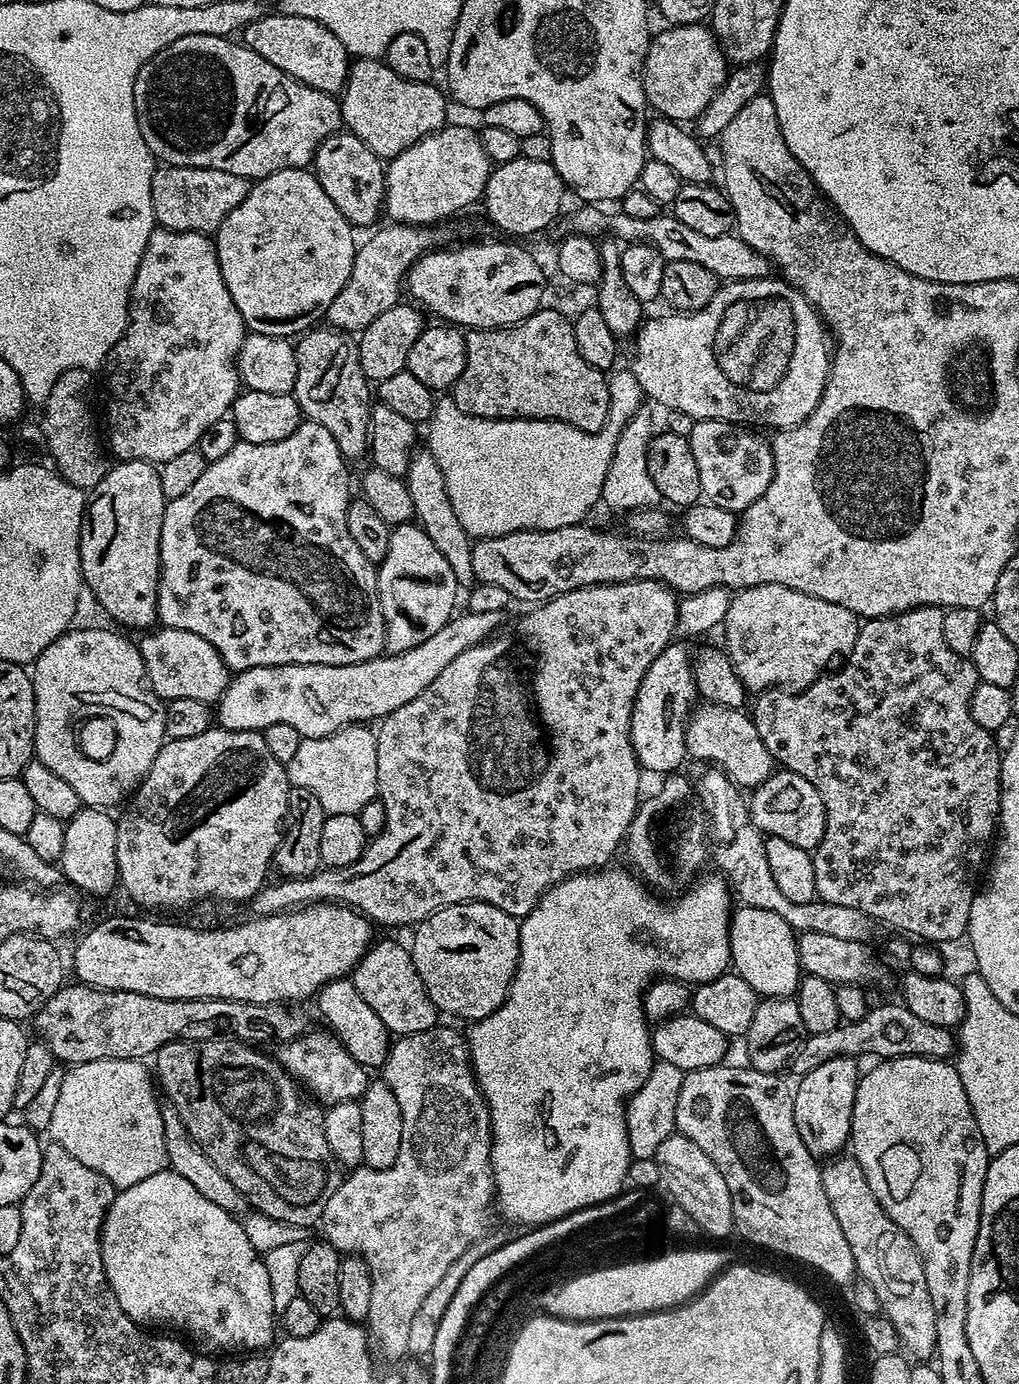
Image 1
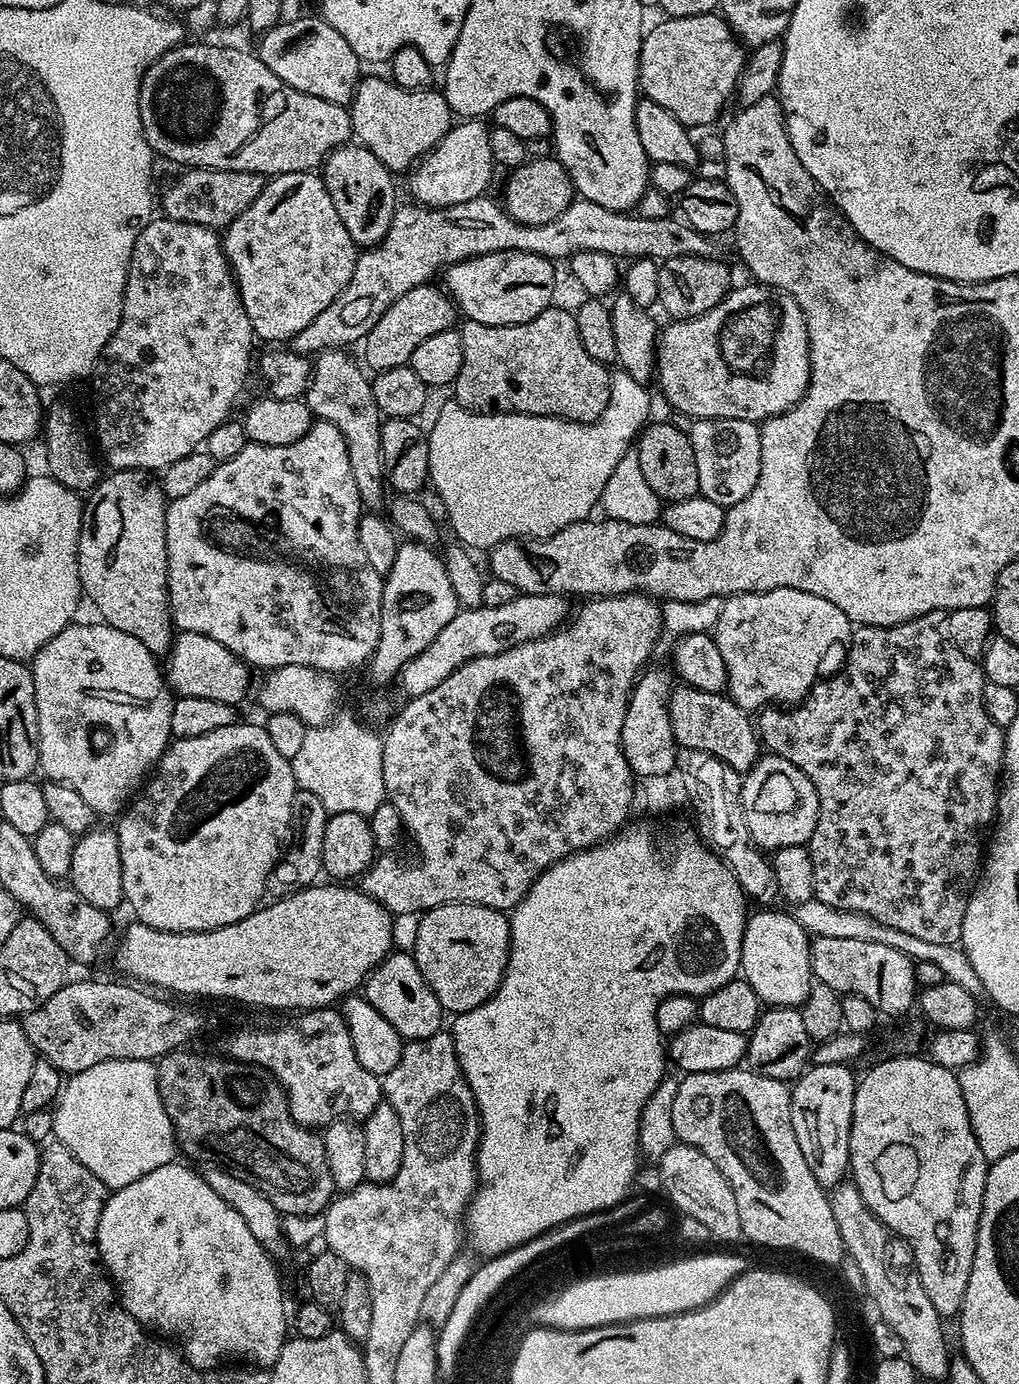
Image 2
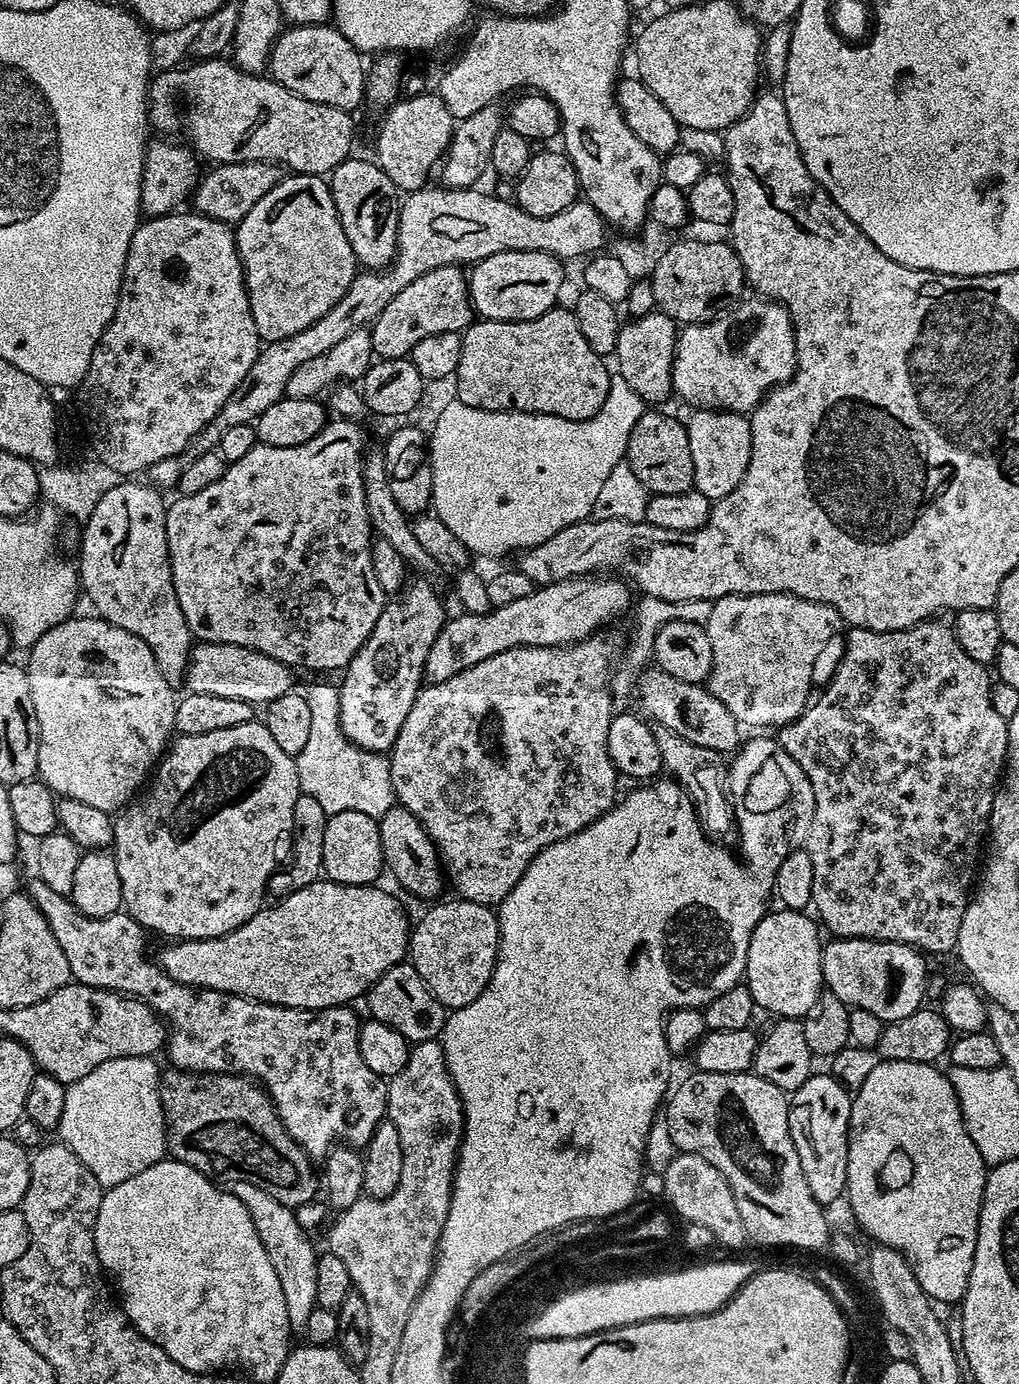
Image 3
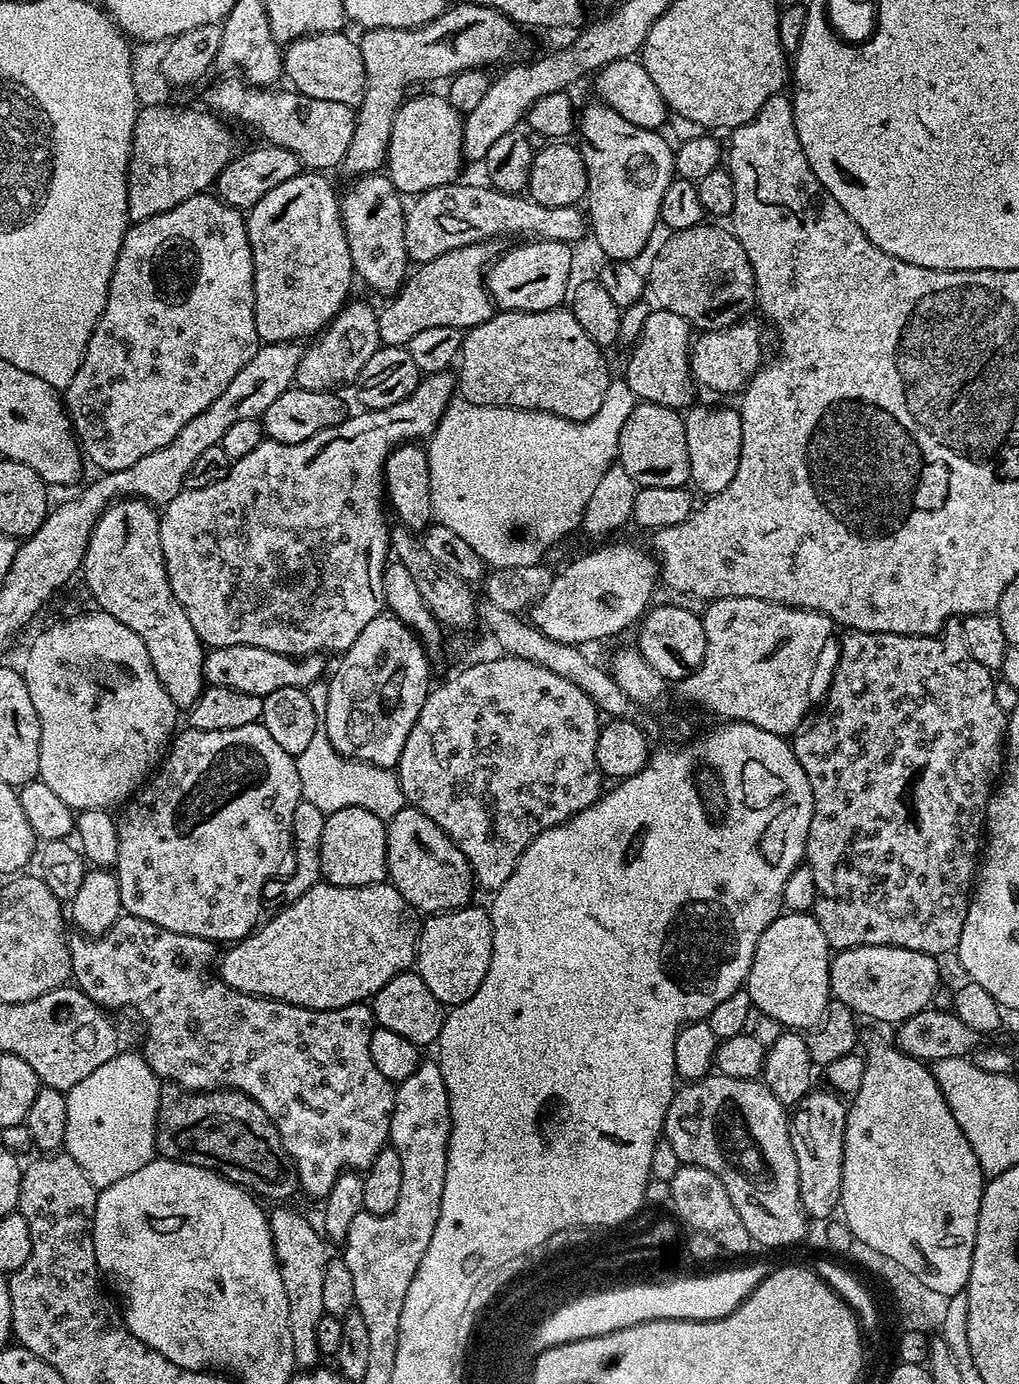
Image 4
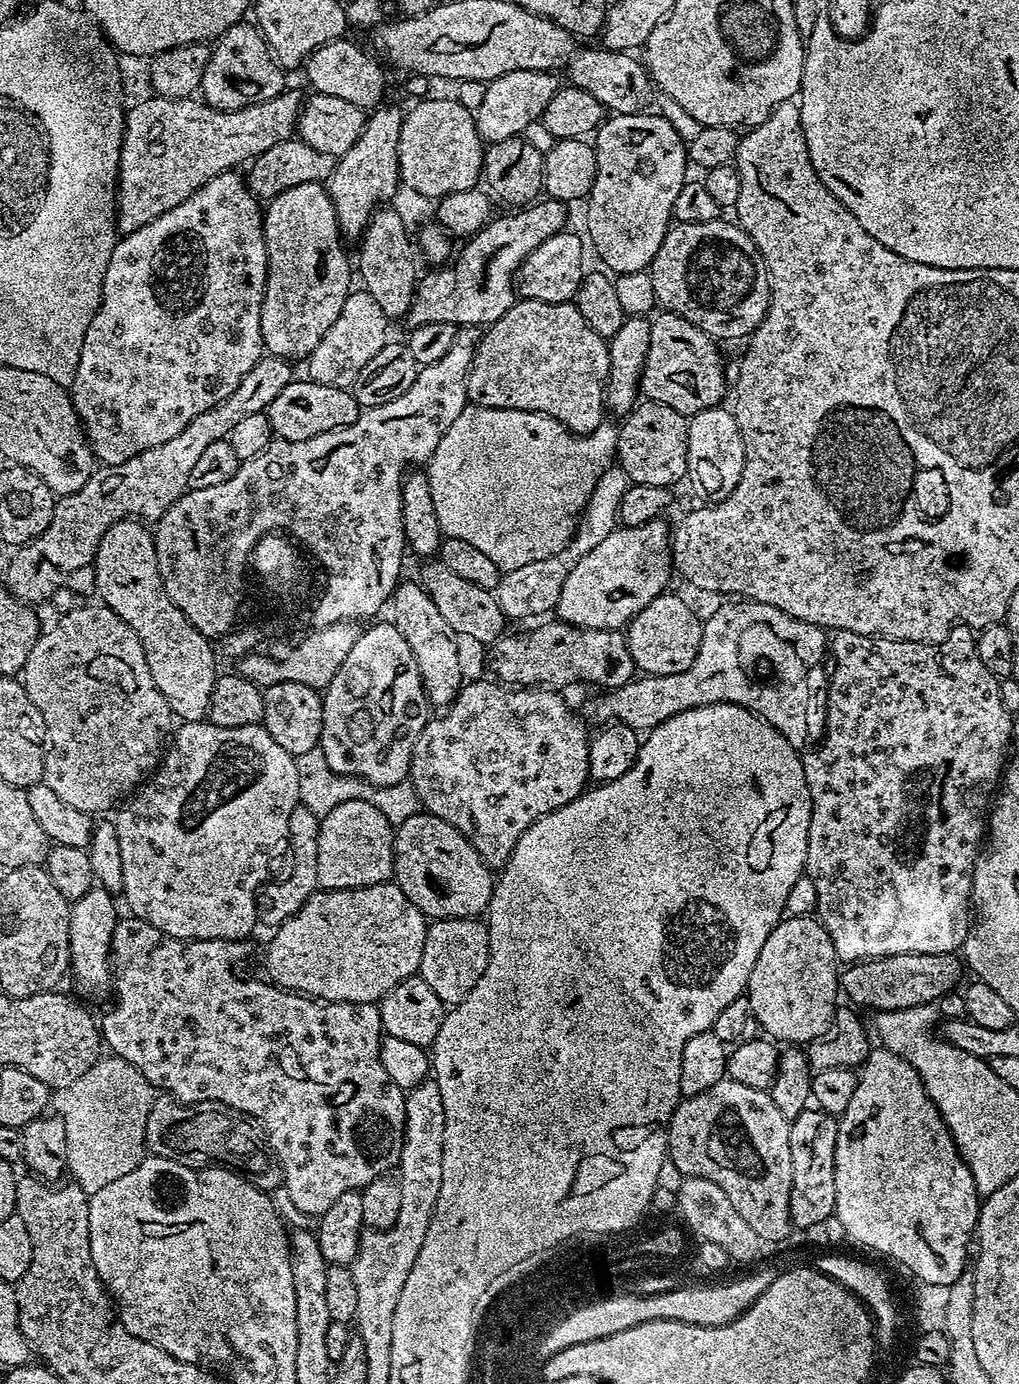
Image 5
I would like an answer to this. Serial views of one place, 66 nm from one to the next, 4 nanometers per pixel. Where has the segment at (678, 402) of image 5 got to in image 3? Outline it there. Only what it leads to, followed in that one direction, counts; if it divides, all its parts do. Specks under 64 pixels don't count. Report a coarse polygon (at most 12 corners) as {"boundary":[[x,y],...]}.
{"boundary":[[676,321],[621,323],[618,375],[649,405],[673,395]]}

